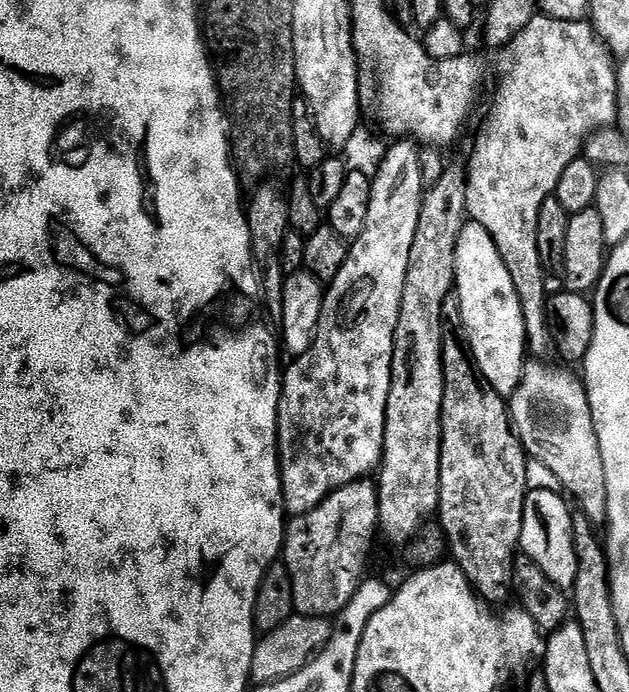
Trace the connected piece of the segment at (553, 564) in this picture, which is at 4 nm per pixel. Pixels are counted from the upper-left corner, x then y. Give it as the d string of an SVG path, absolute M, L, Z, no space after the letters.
M548 488L529 491L528 497L524 499L520 548L523 555L537 564L546 578L550 578L550 582L565 590L572 590L576 587L578 574L574 515L568 509L569 501L559 491L556 492Z

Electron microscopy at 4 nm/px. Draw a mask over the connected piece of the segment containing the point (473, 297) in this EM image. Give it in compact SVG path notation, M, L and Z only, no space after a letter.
M473 222L464 225L457 240L455 268L454 292L458 300L460 296L460 323L463 331L468 331L466 347L480 375L496 393L510 398L516 393L526 367L523 312L514 278L506 268L494 238L482 225Z

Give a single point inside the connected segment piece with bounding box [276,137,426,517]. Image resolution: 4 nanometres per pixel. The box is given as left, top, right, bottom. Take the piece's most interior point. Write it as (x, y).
(331, 418)

